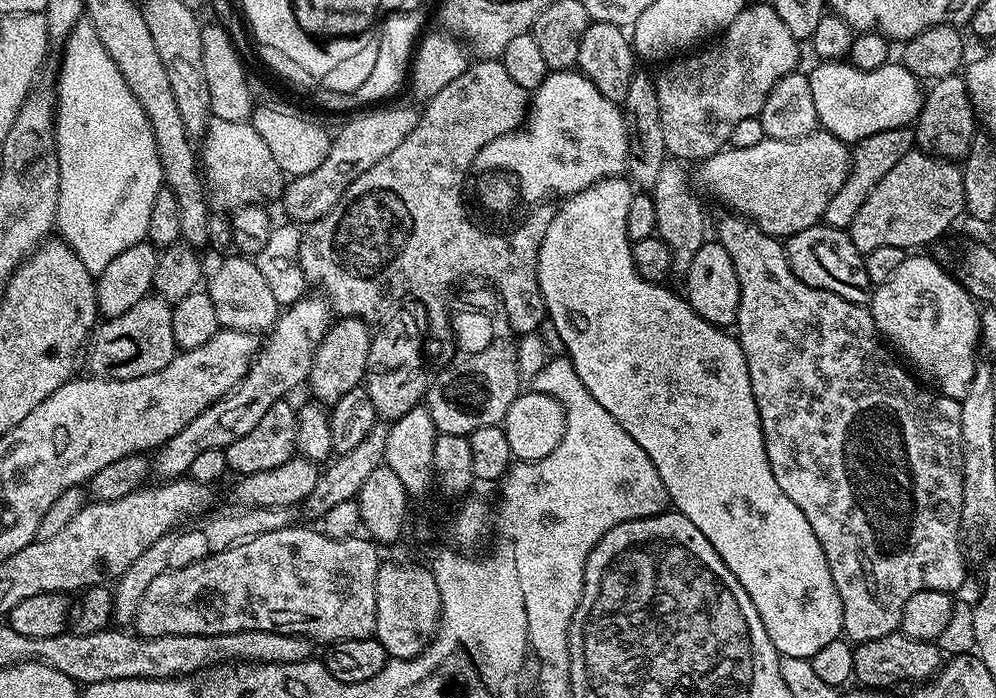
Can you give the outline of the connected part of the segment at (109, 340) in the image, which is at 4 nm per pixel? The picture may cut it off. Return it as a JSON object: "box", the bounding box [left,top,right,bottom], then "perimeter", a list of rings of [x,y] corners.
{"box":[87,294,175,380],"perimeter":[[[155,294],[142,298],[126,314],[97,323],[87,345],[88,368],[93,377],[102,380],[129,380],[142,378],[142,374],[154,374],[175,358],[172,304]]]}

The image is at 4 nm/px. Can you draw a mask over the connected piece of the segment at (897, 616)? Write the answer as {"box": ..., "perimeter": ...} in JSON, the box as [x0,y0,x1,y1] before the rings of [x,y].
{"box":[715,214,965,644],"perimeter":[[[739,214],[724,215],[728,216],[722,217],[716,224],[715,239],[726,250],[726,254],[730,254],[730,262],[734,262],[734,274],[738,274],[740,301],[738,302],[738,314],[736,315],[734,332],[740,341],[742,350],[746,354],[746,366],[750,370],[750,386],[754,394],[754,402],[758,406],[760,429],[764,435],[764,445],[766,446],[766,458],[770,462],[770,470],[774,470],[774,482],[778,482],[778,486],[782,486],[782,494],[786,494],[786,498],[790,498],[790,502],[794,502],[794,506],[798,506],[798,510],[802,510],[802,514],[806,514],[806,522],[810,522],[810,530],[814,530],[814,534],[826,554],[826,562],[830,566],[830,574],[834,578],[834,586],[838,586],[838,598],[842,598],[842,618],[844,619],[843,635],[847,637],[849,641],[855,642],[856,644],[870,642],[874,638],[882,638],[886,634],[890,634],[899,629],[902,610],[906,606],[908,599],[914,594],[918,594],[922,590],[938,590],[939,592],[956,594],[956,591],[964,584],[963,550],[965,551],[965,549],[962,547],[962,533],[960,530],[960,519],[962,518],[962,414],[960,413],[960,401],[941,396],[939,392],[925,386],[891,351],[889,351],[879,330],[876,328],[876,323],[874,322],[871,311],[869,311],[865,305],[846,302],[846,298],[838,298],[838,294],[830,294],[830,290],[806,286],[806,282],[802,282],[794,274],[794,270],[790,270],[790,262],[784,253],[784,245],[777,237],[766,234],[757,224],[752,223],[751,220]]]}

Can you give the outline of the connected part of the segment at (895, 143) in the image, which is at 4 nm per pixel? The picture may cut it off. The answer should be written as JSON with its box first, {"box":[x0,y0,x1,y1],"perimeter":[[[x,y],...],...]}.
{"box":[823,127,916,229],"perimeter":[[[911,127],[895,128],[894,130],[882,130],[882,134],[870,134],[870,138],[862,138],[850,152],[850,171],[846,182],[842,182],[842,190],[830,198],[824,211],[823,223],[832,228],[847,229],[854,222],[854,214],[862,207],[862,202],[870,198],[870,190],[890,174],[891,168],[906,158],[908,152],[913,151],[916,143],[916,134]]]}

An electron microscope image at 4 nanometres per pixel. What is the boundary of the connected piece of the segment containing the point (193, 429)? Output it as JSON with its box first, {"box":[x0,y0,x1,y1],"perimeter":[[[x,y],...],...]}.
{"box":[154,295,330,481],"perimeter":[[[305,295],[297,304],[281,311],[267,333],[268,341],[259,345],[248,373],[220,400],[202,410],[202,414],[198,414],[190,426],[182,426],[174,438],[170,438],[158,449],[156,460],[154,456],[154,472],[160,475],[157,477],[161,481],[181,479],[190,470],[194,458],[198,458],[198,454],[205,450],[230,447],[238,438],[242,438],[242,434],[254,430],[254,425],[261,420],[262,414],[266,414],[266,410],[270,410],[270,406],[274,406],[274,402],[291,397],[291,392],[307,381],[314,354],[328,333],[330,323],[328,302],[323,295],[315,295]]]}

